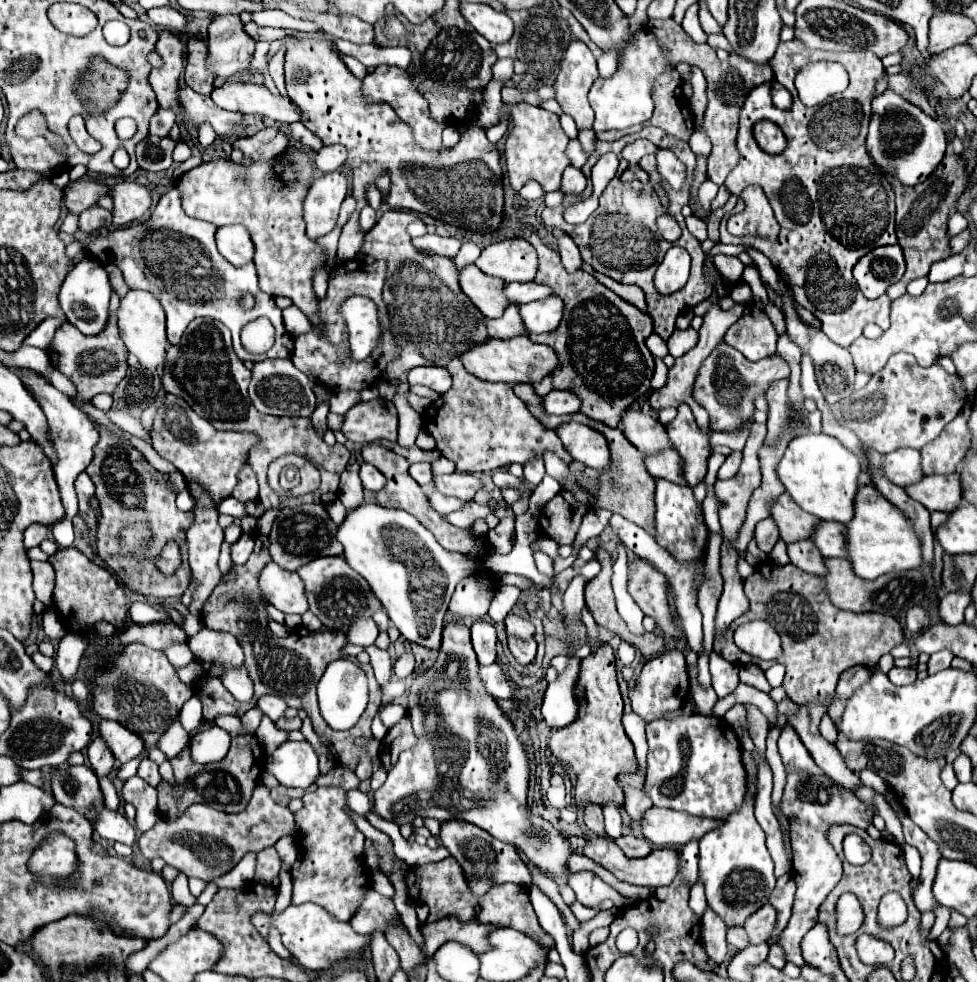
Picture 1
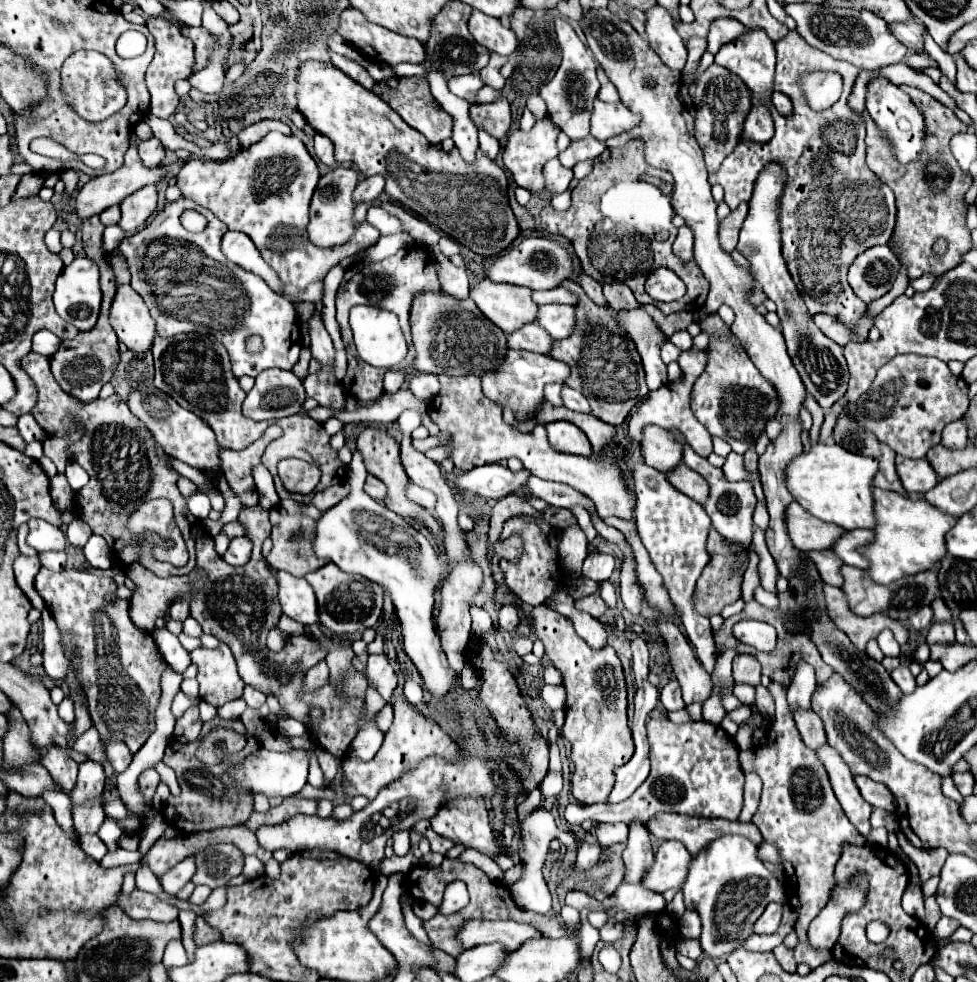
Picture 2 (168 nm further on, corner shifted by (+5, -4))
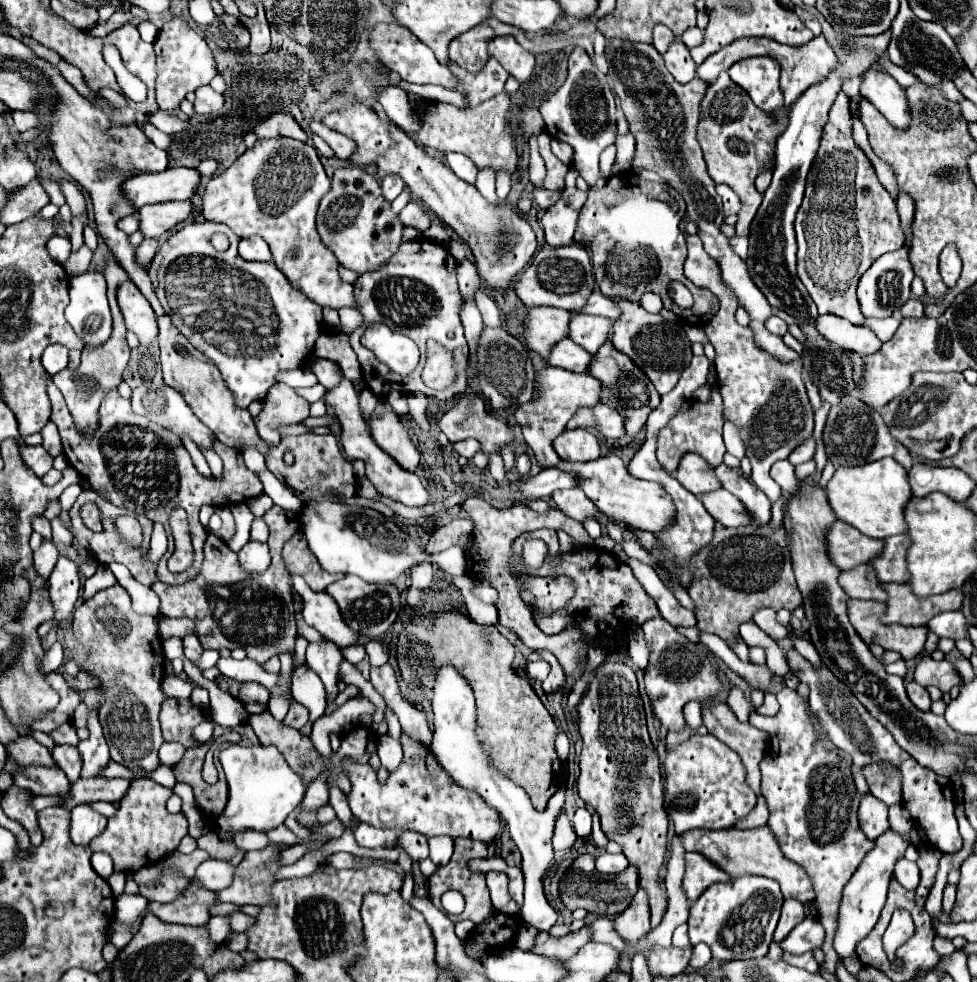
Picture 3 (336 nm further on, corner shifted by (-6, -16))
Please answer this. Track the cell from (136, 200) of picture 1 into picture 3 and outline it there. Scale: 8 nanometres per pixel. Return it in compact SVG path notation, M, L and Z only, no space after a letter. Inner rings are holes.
M160 202L140 208L140 230L146 238L158 238L192 214L192 202Z

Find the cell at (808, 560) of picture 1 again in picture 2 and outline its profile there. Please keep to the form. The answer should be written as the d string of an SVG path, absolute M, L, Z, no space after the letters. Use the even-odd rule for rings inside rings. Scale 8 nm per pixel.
M813 550L813 552L807 552L807 558L817 566L819 570L819 576L825 584L831 584L831 586L841 586L841 576L839 576L839 568L841 568L841 562L829 552L829 550Z

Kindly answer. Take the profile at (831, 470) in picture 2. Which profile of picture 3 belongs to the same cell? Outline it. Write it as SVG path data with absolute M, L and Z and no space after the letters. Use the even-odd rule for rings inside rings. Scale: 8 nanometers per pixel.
M884 458L854 468L840 466L834 478L828 482L826 494L836 518L852 524L870 538L884 540L888 536L908 532L904 508L912 498L912 488L908 484L908 472L894 458Z

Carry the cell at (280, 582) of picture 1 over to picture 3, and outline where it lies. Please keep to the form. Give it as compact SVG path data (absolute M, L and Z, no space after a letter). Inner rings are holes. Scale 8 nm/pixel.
M292 576L292 588L304 600L304 620L308 626L316 628L326 640L334 642L336 646L352 646L360 642L360 636L348 628L344 622L336 600L326 592L314 592L302 576Z

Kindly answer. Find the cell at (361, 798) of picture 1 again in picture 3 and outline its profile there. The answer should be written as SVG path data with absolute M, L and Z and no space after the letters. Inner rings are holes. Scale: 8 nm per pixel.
M320 776L320 778L318 778L316 782L312 782L310 788L306 790L306 796L304 796L304 800L302 800L300 806L312 810L312 808L322 806L322 804L326 804L326 802L328 802L328 788L326 788L326 784L324 784L324 778Z

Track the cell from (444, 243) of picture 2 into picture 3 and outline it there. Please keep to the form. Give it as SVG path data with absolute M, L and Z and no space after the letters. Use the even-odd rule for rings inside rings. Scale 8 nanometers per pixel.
M470 260L458 262L458 286L460 294L466 298L474 298L476 290L480 290L480 276L476 272L476 266Z

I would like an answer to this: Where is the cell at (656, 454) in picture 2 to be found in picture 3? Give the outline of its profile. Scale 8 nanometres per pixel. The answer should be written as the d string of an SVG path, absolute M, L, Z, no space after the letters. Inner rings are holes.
M686 454L680 460L680 466L676 470L676 480L690 490L694 496L702 496L706 492L722 488L720 480L714 474L714 466L710 466L702 456L698 454Z

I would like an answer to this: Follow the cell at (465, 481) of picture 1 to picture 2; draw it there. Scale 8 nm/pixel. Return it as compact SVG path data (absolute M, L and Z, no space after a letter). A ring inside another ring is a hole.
M487 464L455 476L453 486L461 492L471 492L483 498L499 500L507 494L517 492L529 476L531 474L525 470L513 474L505 464Z

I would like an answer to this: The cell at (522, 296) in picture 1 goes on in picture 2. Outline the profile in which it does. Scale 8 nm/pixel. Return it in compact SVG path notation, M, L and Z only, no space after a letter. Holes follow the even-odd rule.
M553 288L545 292L533 292L533 300L537 300L537 304L575 304L577 296L565 288Z

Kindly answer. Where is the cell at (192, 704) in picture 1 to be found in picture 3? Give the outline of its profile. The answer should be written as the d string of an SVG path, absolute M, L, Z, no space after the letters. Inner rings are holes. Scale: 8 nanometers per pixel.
M170 678L168 684L164 686L164 690L168 692L168 696L174 696L174 698L184 696L184 698L188 698L188 696L192 694L194 686L188 684L188 682L184 682L184 680L174 680L174 678Z

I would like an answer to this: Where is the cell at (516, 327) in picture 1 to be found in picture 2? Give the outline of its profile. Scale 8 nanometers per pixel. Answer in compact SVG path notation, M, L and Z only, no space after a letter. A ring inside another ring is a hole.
M535 322L525 324L507 334L509 348L531 350L531 352L539 352L539 354L547 354L547 350L551 348L551 342L553 342L551 336L543 328L539 328Z

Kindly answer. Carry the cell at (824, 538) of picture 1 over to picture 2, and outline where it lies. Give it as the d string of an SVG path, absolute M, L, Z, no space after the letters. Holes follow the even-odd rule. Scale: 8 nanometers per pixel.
M849 530L835 540L835 544L831 546L831 552L839 560L843 560L843 564L865 568L865 560L861 560L861 556L859 556L859 552L855 552L855 548L861 544L867 544L869 540L873 540L871 530Z

